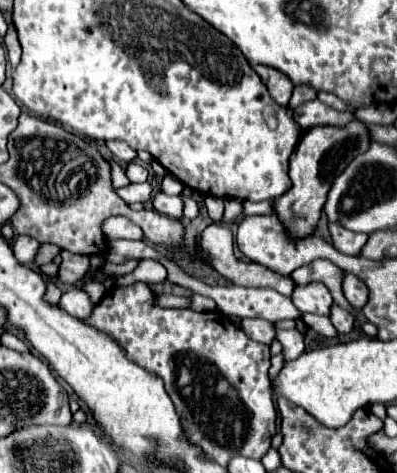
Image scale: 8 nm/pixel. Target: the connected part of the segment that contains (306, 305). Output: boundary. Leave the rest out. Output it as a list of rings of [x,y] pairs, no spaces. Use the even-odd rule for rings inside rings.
[[[325,284],[297,286],[291,300],[293,300],[293,304],[297,306],[297,310],[299,310],[301,314],[311,312],[311,314],[329,316],[331,306],[333,306],[333,298],[331,298],[329,290],[325,288]]]

